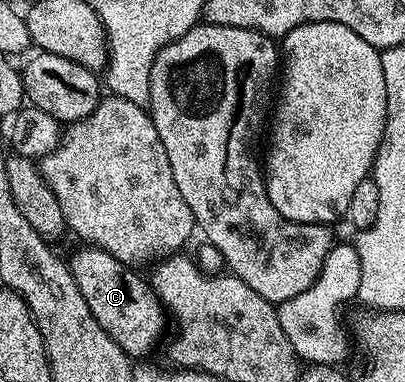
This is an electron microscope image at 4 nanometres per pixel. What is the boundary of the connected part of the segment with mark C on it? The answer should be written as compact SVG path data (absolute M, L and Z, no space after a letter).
M90 246L80 249L69 256L71 273L93 318L101 322L101 330L105 330L105 334L109 334L109 338L113 338L113 342L117 342L117 346L132 358L153 351L163 331L169 328L169 317L150 283L144 277L142 280L132 265L117 262L117 258L105 250Z

